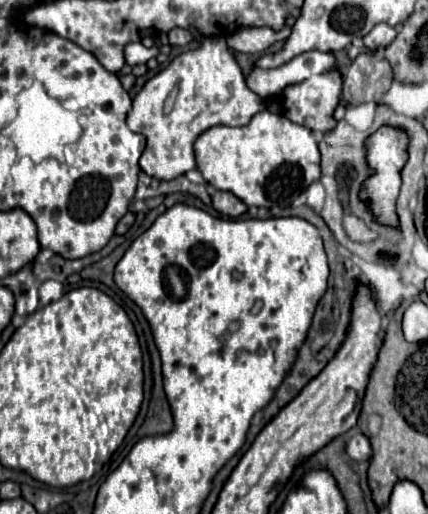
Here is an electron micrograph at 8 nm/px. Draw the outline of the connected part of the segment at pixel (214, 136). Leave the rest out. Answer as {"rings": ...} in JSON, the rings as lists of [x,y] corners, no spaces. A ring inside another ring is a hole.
{"rings":[[[269,111],[257,113],[245,127],[217,125],[207,129],[195,141],[195,157],[197,169],[209,185],[237,195],[249,207],[289,205],[321,175],[313,133]]]}

